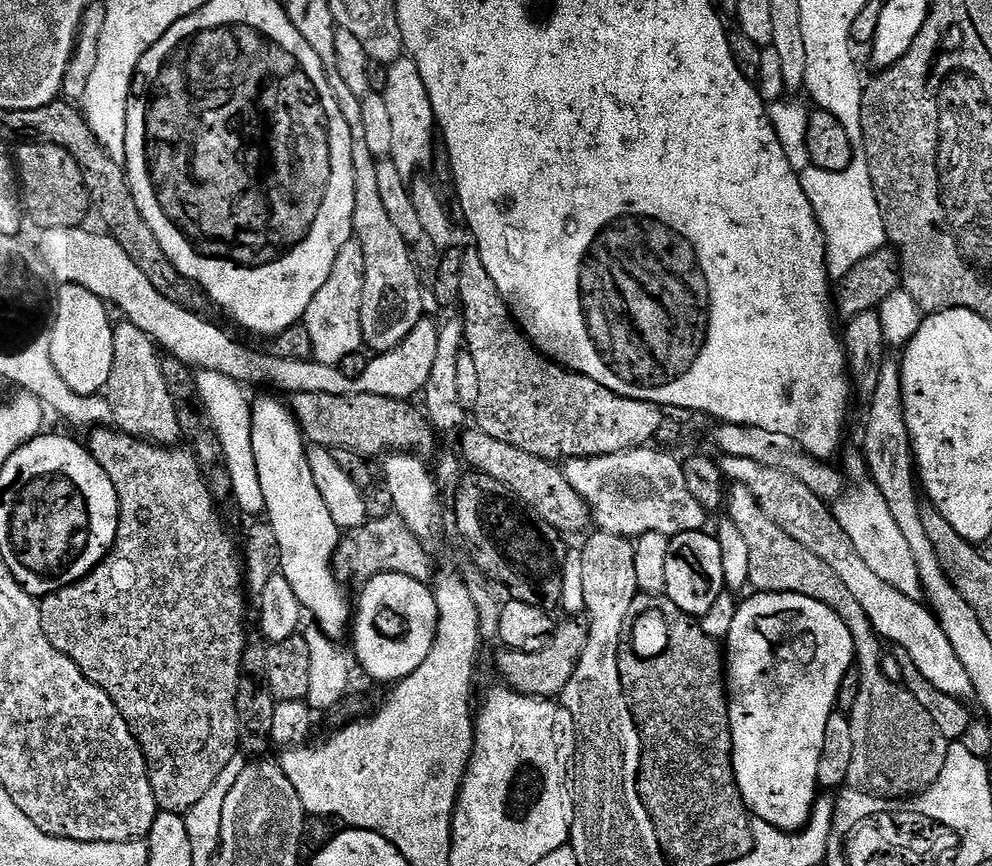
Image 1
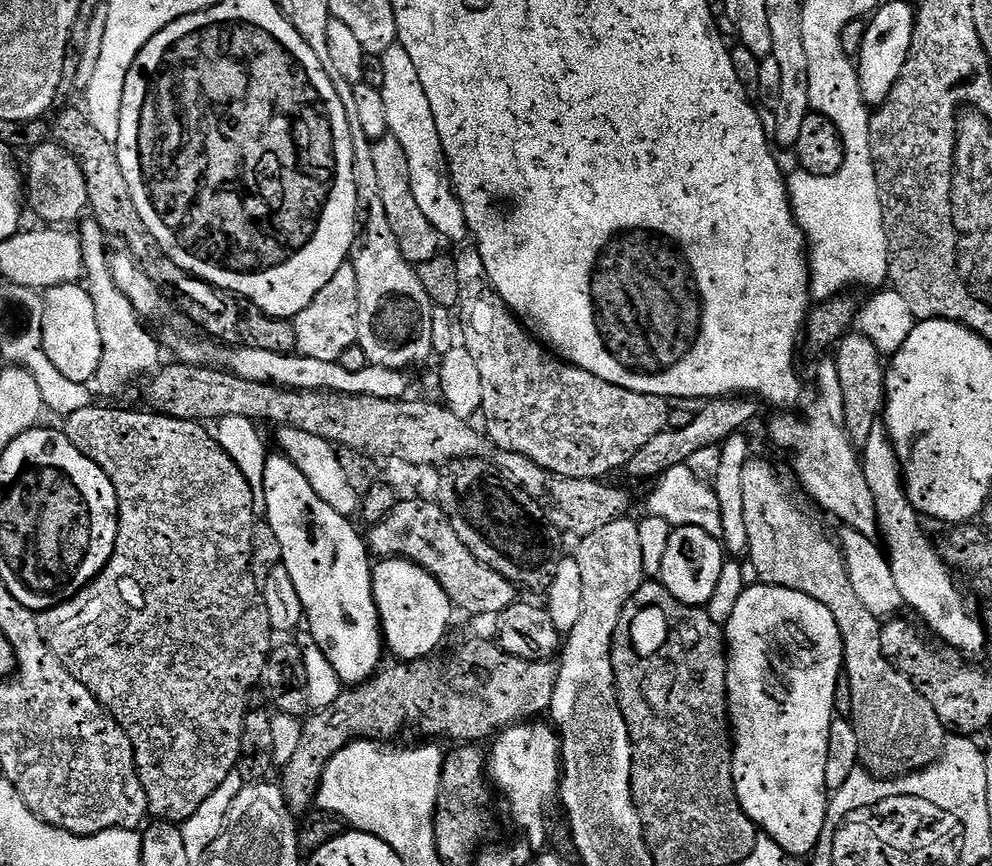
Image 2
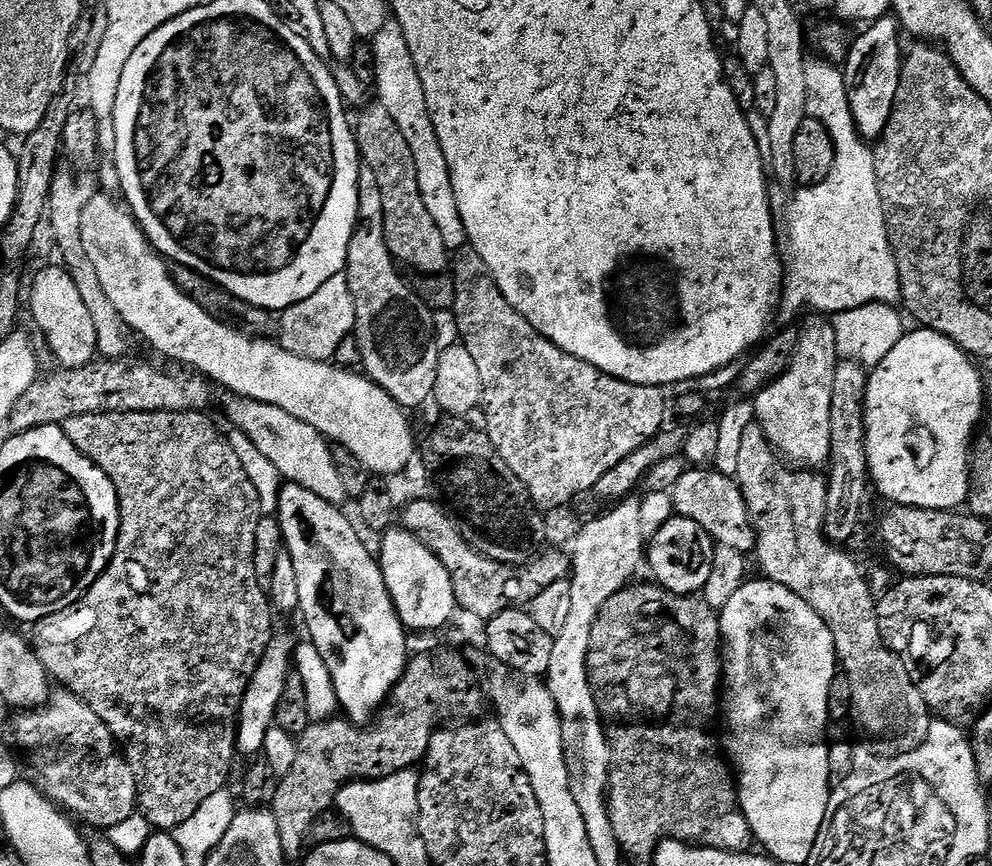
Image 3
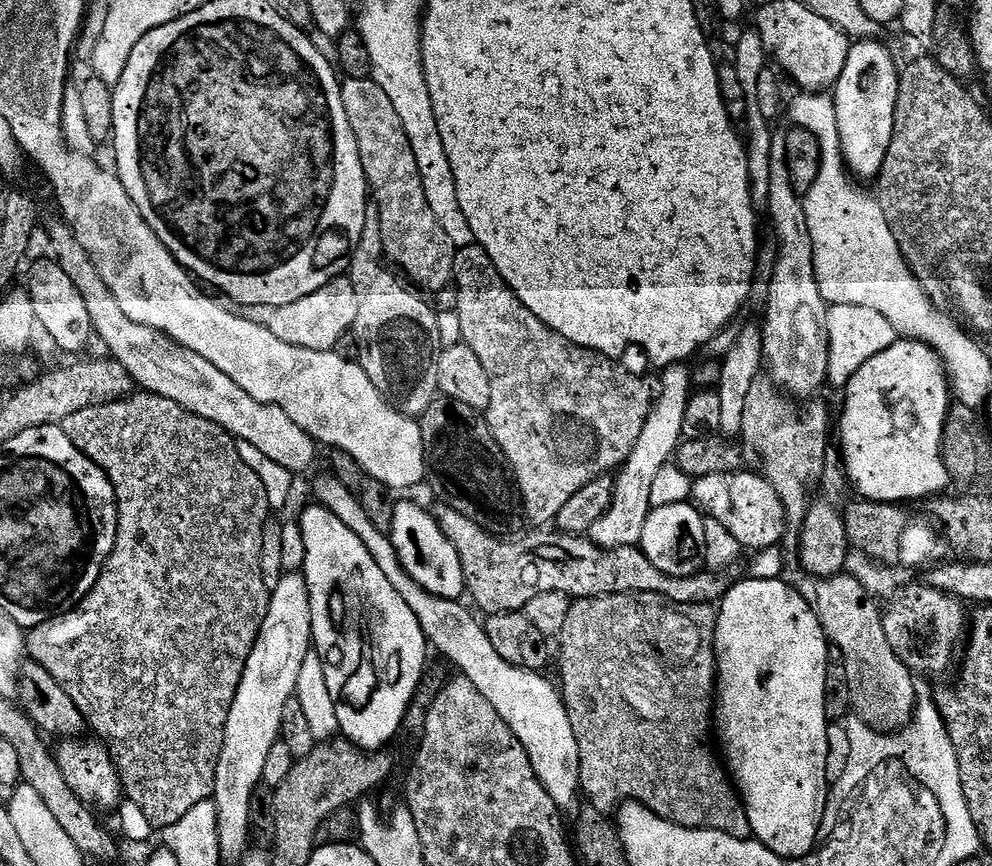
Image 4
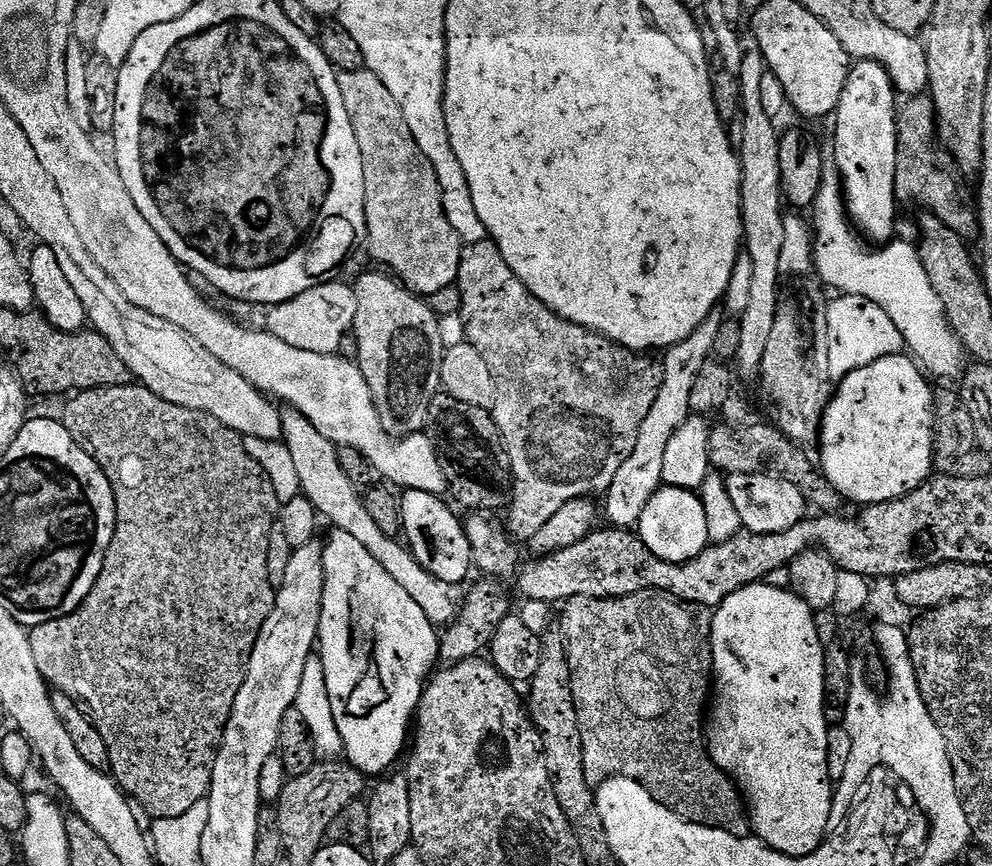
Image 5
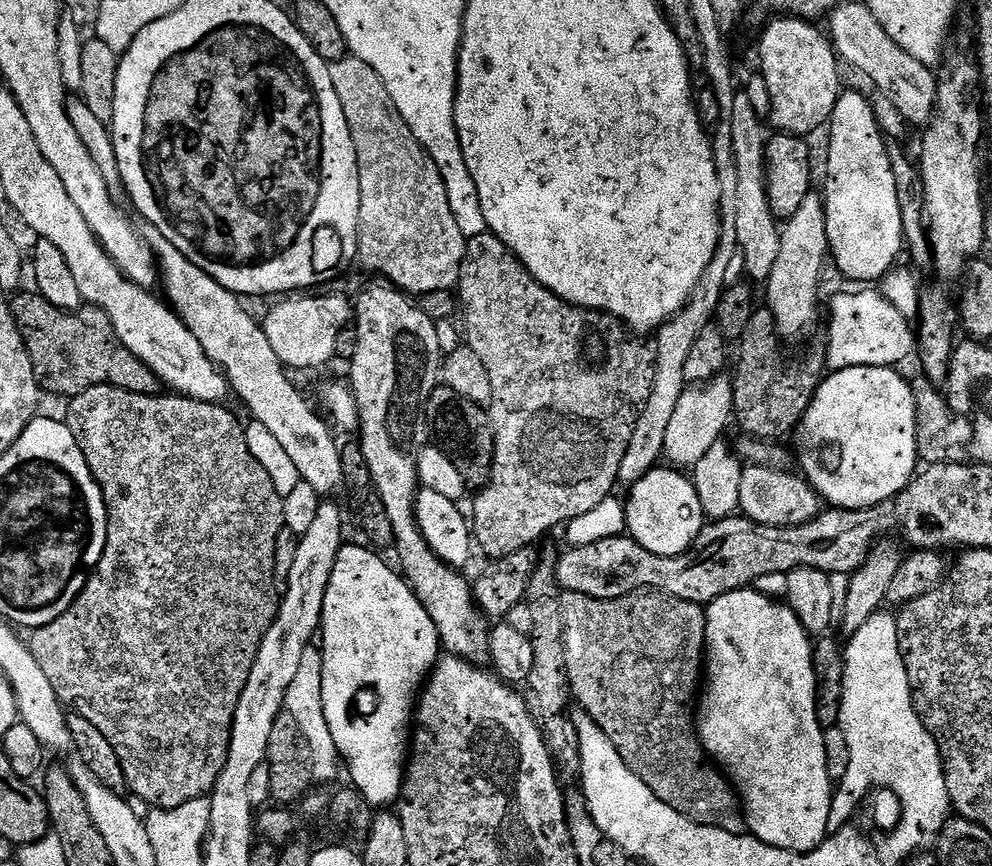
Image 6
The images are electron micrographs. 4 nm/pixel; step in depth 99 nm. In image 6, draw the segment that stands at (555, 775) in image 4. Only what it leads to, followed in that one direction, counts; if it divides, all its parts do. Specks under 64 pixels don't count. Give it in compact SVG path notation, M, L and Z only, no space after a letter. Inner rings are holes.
M145 223L143 227L144 241L152 247L152 252L156 256L158 276L162 281L162 288L164 284L165 293L163 292L163 295L166 297L167 303L180 317L181 322L188 327L190 334L194 334L194 338L198 338L198 342L202 342L202 350L206 350L209 358L224 373L231 391L235 396L237 394L241 402L252 411L251 419L257 424L266 426L266 430L270 430L270 434L274 434L274 438L278 438L278 442L285 447L286 454L292 459L294 466L298 466L301 480L310 482L310 486L314 486L314 490L318 490L321 498L331 497L328 495L338 491L344 484L344 460L340 457L340 448L336 445L335 438L332 437L333 429L330 427L329 421L319 411L316 413L308 405L307 398L292 385L292 380L288 377L291 375L281 364L278 354L274 354L274 346L270 346L270 338L266 338L261 321L255 320L240 305L243 304L241 297L226 290L214 278L210 278L210 274L206 274L198 266L194 266L194 262L190 262L190 258L186 258L186 254L182 254L182 250L178 250L178 246L174 246L174 242L166 242L166 238L162 238L162 230L158 230L150 223Z

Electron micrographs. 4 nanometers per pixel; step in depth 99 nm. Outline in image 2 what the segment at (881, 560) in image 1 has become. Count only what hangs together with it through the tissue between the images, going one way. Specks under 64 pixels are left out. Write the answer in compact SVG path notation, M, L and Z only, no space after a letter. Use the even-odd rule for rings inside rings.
M828 358L816 368L816 397L808 408L808 417L799 420L796 414L776 414L768 424L768 432L772 440L780 448L793 452L792 468L804 487L804 492L812 500L817 500L832 516L837 516L841 525L858 530L858 534L870 537L877 535L876 507L874 494L870 494L870 482L866 482L866 474L861 453L846 430L846 410L842 410L842 386L838 379L838 366L835 359Z

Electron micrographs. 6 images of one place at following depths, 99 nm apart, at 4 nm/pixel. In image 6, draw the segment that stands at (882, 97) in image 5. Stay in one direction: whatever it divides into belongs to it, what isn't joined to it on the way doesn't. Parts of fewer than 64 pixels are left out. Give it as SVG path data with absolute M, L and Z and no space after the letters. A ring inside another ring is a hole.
M841 91L838 102L832 111L832 119L828 132L828 176L829 180L822 187L824 197L824 213L826 214L826 234L828 235L828 251L831 263L836 263L836 268L848 280L857 280L860 286L872 286L880 282L893 269L897 267L900 252L905 251L904 231L902 230L902 210L898 206L898 190L894 190L894 174L890 170L890 158L888 157L888 144L884 136L880 133L880 120L876 117L876 112L872 109L872 104L860 92Z

